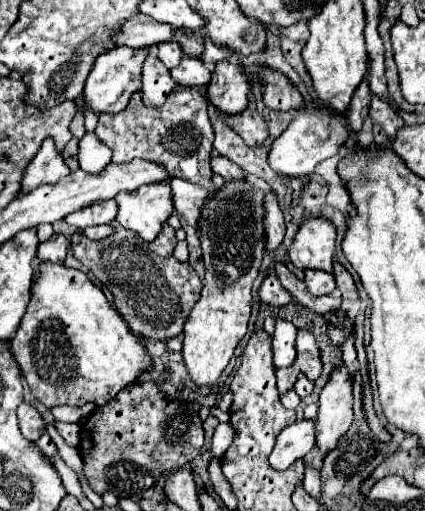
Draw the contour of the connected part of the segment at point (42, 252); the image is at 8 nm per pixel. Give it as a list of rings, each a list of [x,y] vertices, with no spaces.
[[[53,234],[47,242],[41,242],[37,248],[37,264],[43,262],[63,262],[65,260],[65,252],[69,246],[69,238],[65,234]]]

